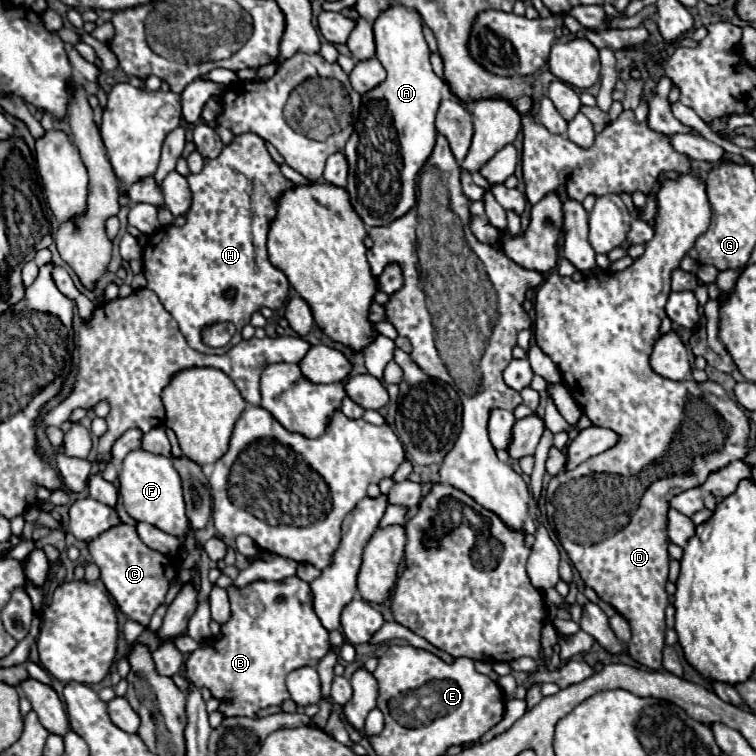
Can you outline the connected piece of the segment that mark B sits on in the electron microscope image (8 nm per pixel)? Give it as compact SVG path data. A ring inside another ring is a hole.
M297 576L281 582L251 582L249 586L227 588L231 600L231 618L221 626L223 638L201 644L187 660L187 676L195 686L207 686L215 698L221 700L219 710L225 716L255 716L257 710L267 706L279 706L287 700L285 676L303 666L317 666L329 652L329 632L321 626L321 620L313 612L313 592L309 584Z

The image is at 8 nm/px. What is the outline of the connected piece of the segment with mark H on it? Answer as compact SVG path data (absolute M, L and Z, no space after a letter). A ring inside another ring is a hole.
M257 134L235 136L231 144L223 146L217 158L213 160L205 158L203 170L199 174L189 174L187 182L193 192L193 204L191 204L191 210L187 212L187 224L183 228L165 226L157 230L155 236L151 234L147 238L147 244L143 250L147 288L151 288L159 296L165 310L177 320L183 336L187 338L193 350L203 354L225 354L231 346L241 342L239 330L249 322L253 312L261 310L263 306L277 310L287 300L289 280L281 270L277 270L269 262L265 240L267 240L269 222L275 216L275 200L283 190L291 188L293 182L281 174L279 164L269 156L265 148L265 140L259 138ZM251 206L253 206L253 242L251 242ZM225 288L237 290L235 300L227 300L223 296ZM217 322L233 322L237 328L233 340L223 348L211 348L203 342L203 330Z

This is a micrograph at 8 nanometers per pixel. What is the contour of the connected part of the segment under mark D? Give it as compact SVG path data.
M695 170L661 184L657 192L655 236L645 244L645 254L629 268L621 272L599 270L579 282L551 272L537 288L535 296L533 332L537 346L559 366L565 386L591 422L595 426L611 428L621 436L611 450L585 460L573 470L553 476L547 486L545 510L549 522L555 526L561 546L573 560L583 582L631 624L631 658L653 670L661 668L661 650L665 646L665 608L669 604L665 592L669 570L665 530L669 498L683 490L701 486L709 472L715 472L733 460L745 458L749 436L747 414L721 390L719 384L697 384L695 380L673 382L661 378L649 366L649 354L659 336L661 320L667 316L665 304L671 292L671 272L679 268L681 258L709 228L711 206L705 186L705 176Z

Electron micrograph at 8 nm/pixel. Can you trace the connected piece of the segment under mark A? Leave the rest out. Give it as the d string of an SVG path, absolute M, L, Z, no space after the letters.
M391 4L373 22L373 32L377 60L385 66L387 80L363 96L359 122L343 152L349 162L347 190L355 212L367 226L385 226L415 206L415 176L435 146L435 112L439 108L445 84L431 68L429 48L423 38L423 20L415 10L401 4Z

